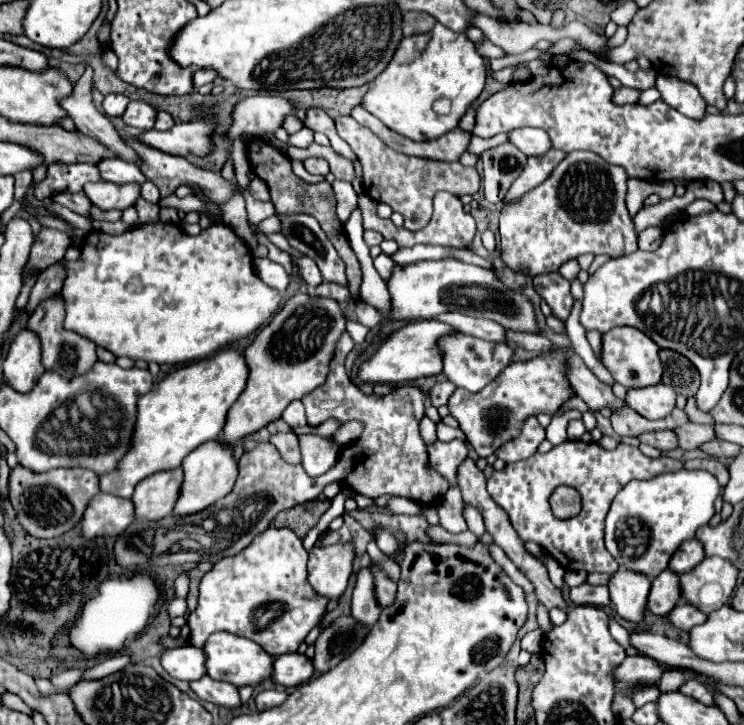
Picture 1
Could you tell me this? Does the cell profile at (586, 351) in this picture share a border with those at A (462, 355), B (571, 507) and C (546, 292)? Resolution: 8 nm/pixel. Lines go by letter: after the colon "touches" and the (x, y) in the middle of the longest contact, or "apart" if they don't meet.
A: apart
B: apart
C: touches (570, 309)

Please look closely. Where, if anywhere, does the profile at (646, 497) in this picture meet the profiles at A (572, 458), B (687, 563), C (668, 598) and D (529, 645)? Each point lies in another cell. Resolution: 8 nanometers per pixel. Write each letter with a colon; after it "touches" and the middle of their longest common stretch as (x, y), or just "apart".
A: touches (612, 501)
B: touches (677, 549)
C: touches (659, 574)
D: apart

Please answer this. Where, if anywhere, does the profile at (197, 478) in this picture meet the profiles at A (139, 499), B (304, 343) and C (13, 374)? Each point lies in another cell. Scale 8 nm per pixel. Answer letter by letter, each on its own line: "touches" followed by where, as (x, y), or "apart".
A: touches (179, 490)
B: touches (224, 443)
C: apart

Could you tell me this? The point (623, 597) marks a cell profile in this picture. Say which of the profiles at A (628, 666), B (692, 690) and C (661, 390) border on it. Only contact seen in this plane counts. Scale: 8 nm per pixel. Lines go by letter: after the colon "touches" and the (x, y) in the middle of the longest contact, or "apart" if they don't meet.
A: apart
B: apart
C: apart

